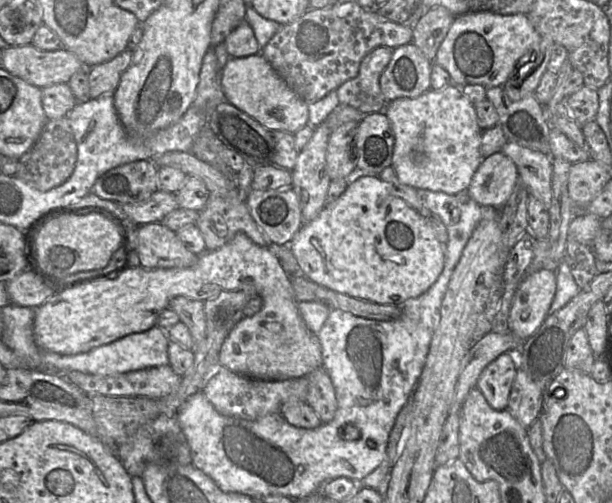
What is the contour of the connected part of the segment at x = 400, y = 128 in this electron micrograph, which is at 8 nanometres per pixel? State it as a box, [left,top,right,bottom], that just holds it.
[383,85,483,195]

